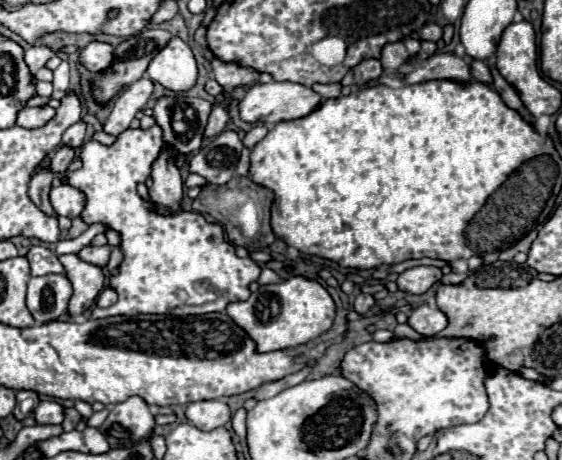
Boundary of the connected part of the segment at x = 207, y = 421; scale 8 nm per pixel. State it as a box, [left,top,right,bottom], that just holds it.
[186,400,232,430]

